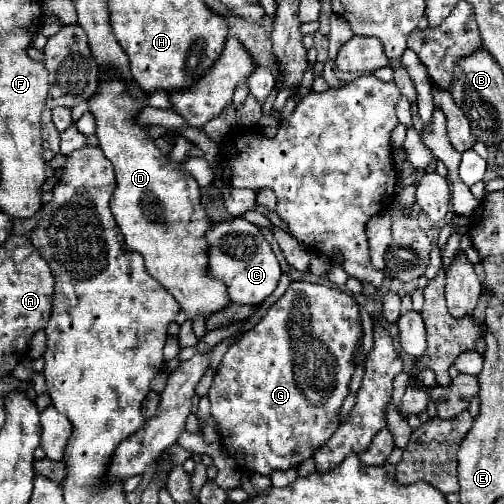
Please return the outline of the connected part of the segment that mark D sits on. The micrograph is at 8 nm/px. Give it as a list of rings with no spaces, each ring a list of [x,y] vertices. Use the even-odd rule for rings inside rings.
[[[103,74],[100,85],[89,100],[89,110],[97,120],[99,148],[115,168],[117,188],[111,198],[111,212],[121,228],[125,246],[143,254],[147,272],[159,280],[193,320],[197,314],[211,316],[229,304],[223,282],[207,278],[205,232],[211,226],[203,206],[199,184],[181,164],[171,162],[139,124],[133,122],[142,107],[123,90],[117,74]]]

